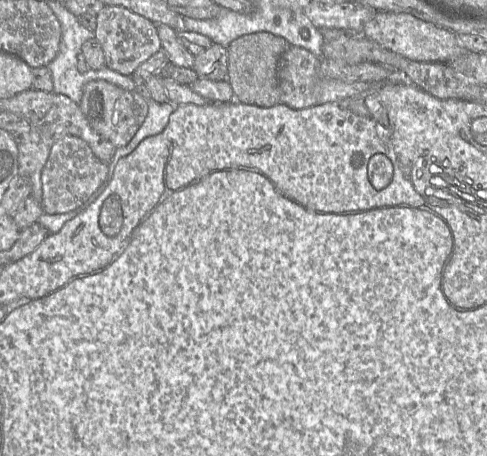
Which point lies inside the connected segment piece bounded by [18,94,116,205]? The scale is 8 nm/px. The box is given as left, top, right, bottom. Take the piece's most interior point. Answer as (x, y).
(65, 118)

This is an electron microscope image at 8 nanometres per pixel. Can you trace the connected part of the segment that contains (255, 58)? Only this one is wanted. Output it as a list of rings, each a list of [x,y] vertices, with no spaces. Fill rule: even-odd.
[[[255,32],[233,40],[227,47],[227,80],[234,91],[234,100],[261,107],[279,104],[279,61],[289,47],[290,44],[286,39],[270,32]]]

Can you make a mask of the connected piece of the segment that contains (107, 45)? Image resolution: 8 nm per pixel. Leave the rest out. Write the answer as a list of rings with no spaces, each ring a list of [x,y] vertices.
[[[105,6],[97,14],[95,38],[102,46],[105,65],[126,76],[132,76],[140,64],[162,49],[157,25],[122,6]]]

